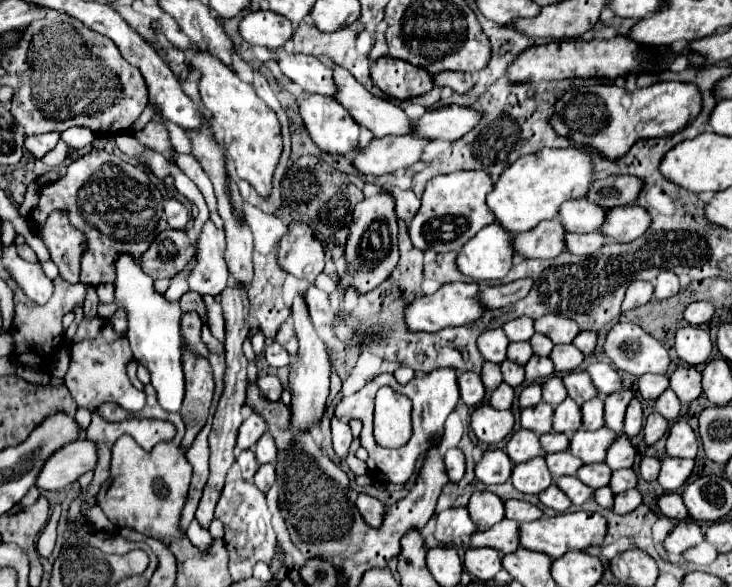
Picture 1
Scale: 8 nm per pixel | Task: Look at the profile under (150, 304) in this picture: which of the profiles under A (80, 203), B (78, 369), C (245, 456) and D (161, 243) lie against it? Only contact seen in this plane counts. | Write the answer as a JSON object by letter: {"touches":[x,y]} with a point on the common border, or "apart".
{"A":{"touches":[114,260]},"B":{"touches":[129,345]},"C":"apart","D":{"touches":[145,271]}}

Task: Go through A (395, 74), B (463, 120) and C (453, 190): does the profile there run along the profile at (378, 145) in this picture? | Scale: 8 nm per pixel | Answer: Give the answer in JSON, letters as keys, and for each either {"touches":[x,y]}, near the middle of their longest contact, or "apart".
{"A":"apart","B":{"touches":[420,137]},"C":"apart"}

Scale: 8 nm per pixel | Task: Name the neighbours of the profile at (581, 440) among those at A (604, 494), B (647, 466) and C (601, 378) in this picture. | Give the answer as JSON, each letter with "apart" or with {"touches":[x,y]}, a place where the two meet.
{"A":"apart","B":"apart","C":"apart"}

